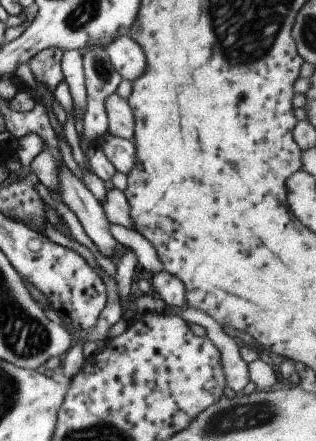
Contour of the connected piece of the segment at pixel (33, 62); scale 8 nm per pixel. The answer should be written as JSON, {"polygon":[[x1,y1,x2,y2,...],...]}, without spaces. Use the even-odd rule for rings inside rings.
{"polygon":[[43,49,26,61,35,82,39,81,51,92,53,92,56,84,62,79,60,69,60,56,62,52,61,49]]}

